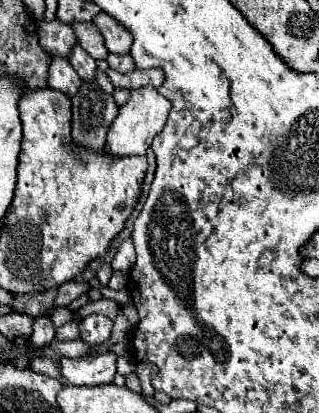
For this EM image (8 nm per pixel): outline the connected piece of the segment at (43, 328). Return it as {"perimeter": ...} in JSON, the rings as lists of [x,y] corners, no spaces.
{"perimeter":[[[41,317],[33,323],[33,335],[31,335],[31,343],[35,343],[35,347],[43,347],[49,345],[55,337],[55,327],[51,323],[49,317]]]}

